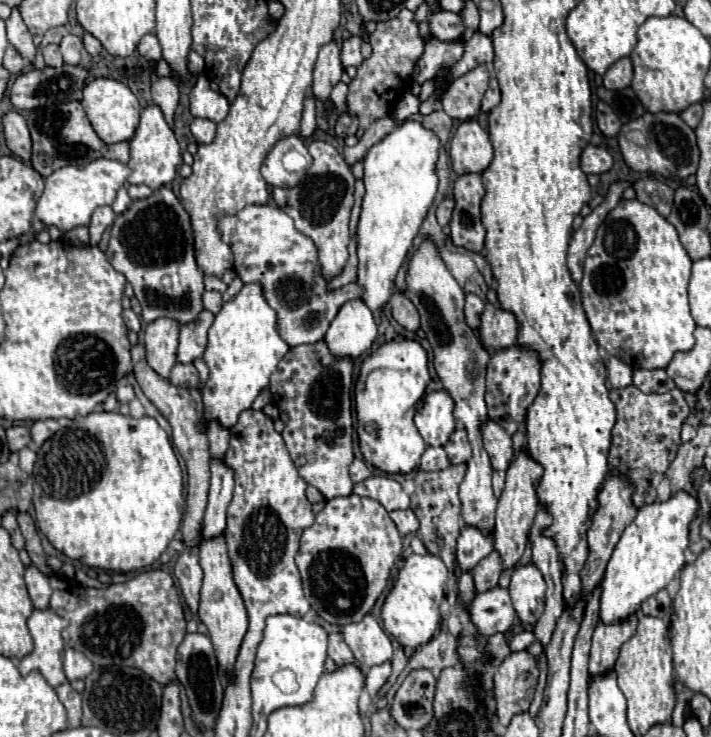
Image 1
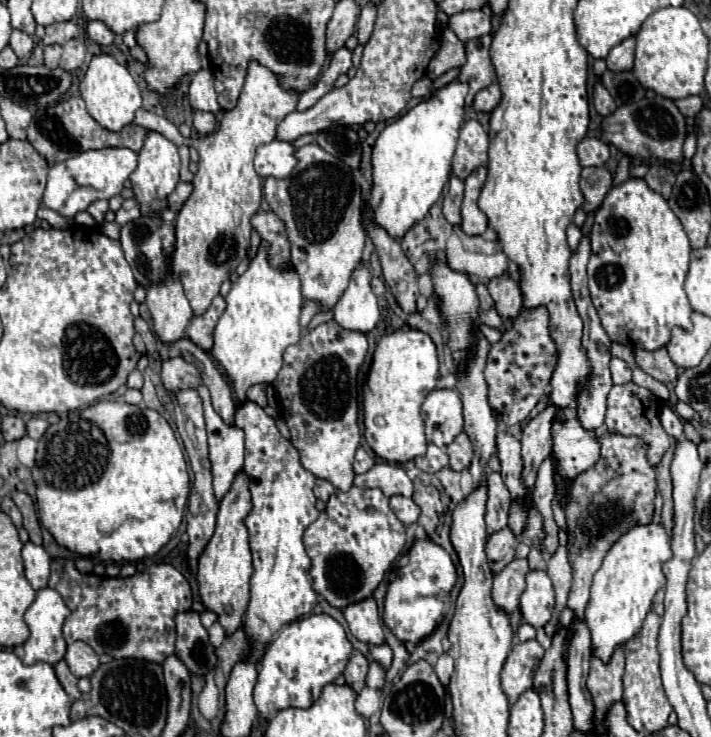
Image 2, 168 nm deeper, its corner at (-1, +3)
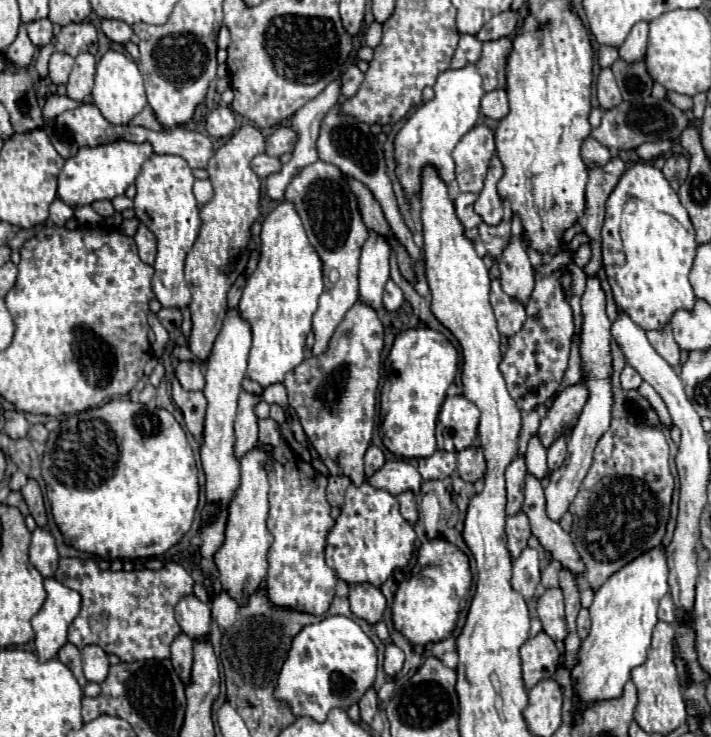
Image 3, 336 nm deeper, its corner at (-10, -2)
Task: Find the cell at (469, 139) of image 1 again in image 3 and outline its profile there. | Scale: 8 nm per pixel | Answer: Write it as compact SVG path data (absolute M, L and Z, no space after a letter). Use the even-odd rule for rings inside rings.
M474 126L454 148L456 160L456 182L460 192L482 190L482 182L486 178L488 162L494 154L494 134L488 126Z

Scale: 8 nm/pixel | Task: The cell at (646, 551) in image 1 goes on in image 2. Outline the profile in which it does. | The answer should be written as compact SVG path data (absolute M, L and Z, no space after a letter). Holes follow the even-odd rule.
M663 523L635 525L615 545L603 559L601 569L593 577L591 601L585 609L585 621L591 631L593 653L601 661L609 661L615 647L637 635L645 615L651 609L655 593L665 587L663 563L671 559L671 537Z

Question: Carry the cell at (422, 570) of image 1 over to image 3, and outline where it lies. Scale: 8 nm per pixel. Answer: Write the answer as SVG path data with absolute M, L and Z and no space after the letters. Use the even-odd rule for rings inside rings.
M444 538L428 540L418 550L418 562L412 576L404 586L398 586L392 604L394 628L404 634L412 644L430 644L450 638L456 628L460 600L472 586L468 556Z

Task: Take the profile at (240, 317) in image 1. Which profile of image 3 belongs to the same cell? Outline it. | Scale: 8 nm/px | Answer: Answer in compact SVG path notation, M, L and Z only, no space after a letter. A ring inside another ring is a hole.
M282 200L262 222L262 254L240 298L240 314L252 326L248 376L262 388L282 382L304 360L304 342L312 330L312 316L324 292L322 260L308 242L302 220L292 202Z

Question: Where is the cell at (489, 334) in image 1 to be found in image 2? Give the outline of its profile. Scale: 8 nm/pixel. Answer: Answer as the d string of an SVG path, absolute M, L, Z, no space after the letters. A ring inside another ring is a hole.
M507 275L491 279L487 289L495 301L495 309L497 309L499 317L503 317L505 321L513 321L521 313L519 285L515 281L511 281Z

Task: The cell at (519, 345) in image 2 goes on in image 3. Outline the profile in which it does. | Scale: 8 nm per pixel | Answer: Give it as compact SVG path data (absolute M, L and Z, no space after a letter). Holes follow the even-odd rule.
M558 268L556 272L542 276L526 306L526 322L518 334L508 340L508 352L500 364L500 370L506 378L508 392L516 400L520 410L532 410L544 404L558 392L562 376L568 366L570 344L574 336L574 314L566 298L566 290L560 282L566 268Z

